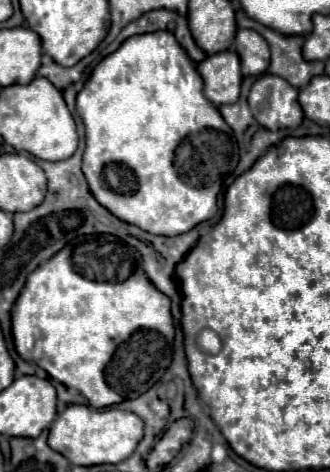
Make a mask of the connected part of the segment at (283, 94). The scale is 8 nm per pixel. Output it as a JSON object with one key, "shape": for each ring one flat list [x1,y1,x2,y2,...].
{"shape":[[262,74,250,88,248,94,248,106,252,110,252,116,268,130,282,130,282,128,298,128,304,114,298,104,298,90,290,86,284,78,276,74]]}

